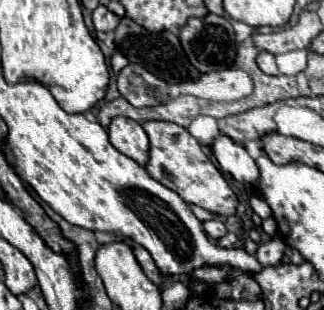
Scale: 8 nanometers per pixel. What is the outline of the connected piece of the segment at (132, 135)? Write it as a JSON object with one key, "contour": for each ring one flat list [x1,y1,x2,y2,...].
{"contour":[[116,117,116,119,112,119,112,123,108,127,108,135,110,135,110,143,118,151,122,151,130,159,134,159,138,165,142,165,142,167,146,165,148,135,144,133,144,129,138,121,128,119,128,117]]}

